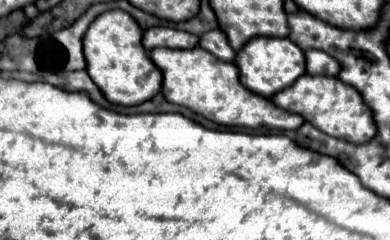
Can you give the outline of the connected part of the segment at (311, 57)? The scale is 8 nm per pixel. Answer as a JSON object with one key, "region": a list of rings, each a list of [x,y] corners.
{"region":[[[306,52],[306,72],[308,74],[324,74],[324,76],[338,76],[340,66],[338,62],[328,56],[326,52]]]}

